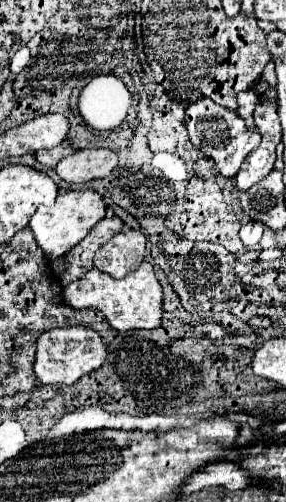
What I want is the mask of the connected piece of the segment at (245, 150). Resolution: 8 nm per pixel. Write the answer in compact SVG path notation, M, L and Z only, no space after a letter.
M199 98L191 102L185 110L185 128L189 132L189 140L195 148L199 148L205 156L215 160L219 172L227 178L233 178L247 158L247 154L261 142L261 134L257 128L249 130L245 126L245 120L237 116L237 112L215 104L209 98Z

